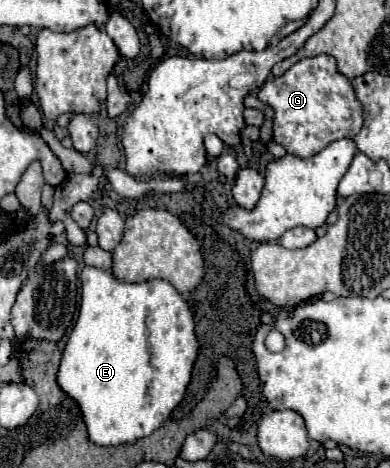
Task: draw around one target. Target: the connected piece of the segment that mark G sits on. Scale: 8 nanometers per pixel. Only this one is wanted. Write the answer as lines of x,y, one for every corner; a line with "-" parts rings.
320,54
302,58
286,74
266,80
258,90
258,100
274,110
272,136
288,154
308,158
340,138
354,138
364,124
364,108
356,98
352,82
338,72
336,58

